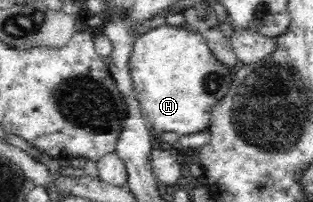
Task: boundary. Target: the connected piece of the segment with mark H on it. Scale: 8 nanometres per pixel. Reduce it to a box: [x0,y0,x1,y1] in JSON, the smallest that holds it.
[128,25,236,135]

